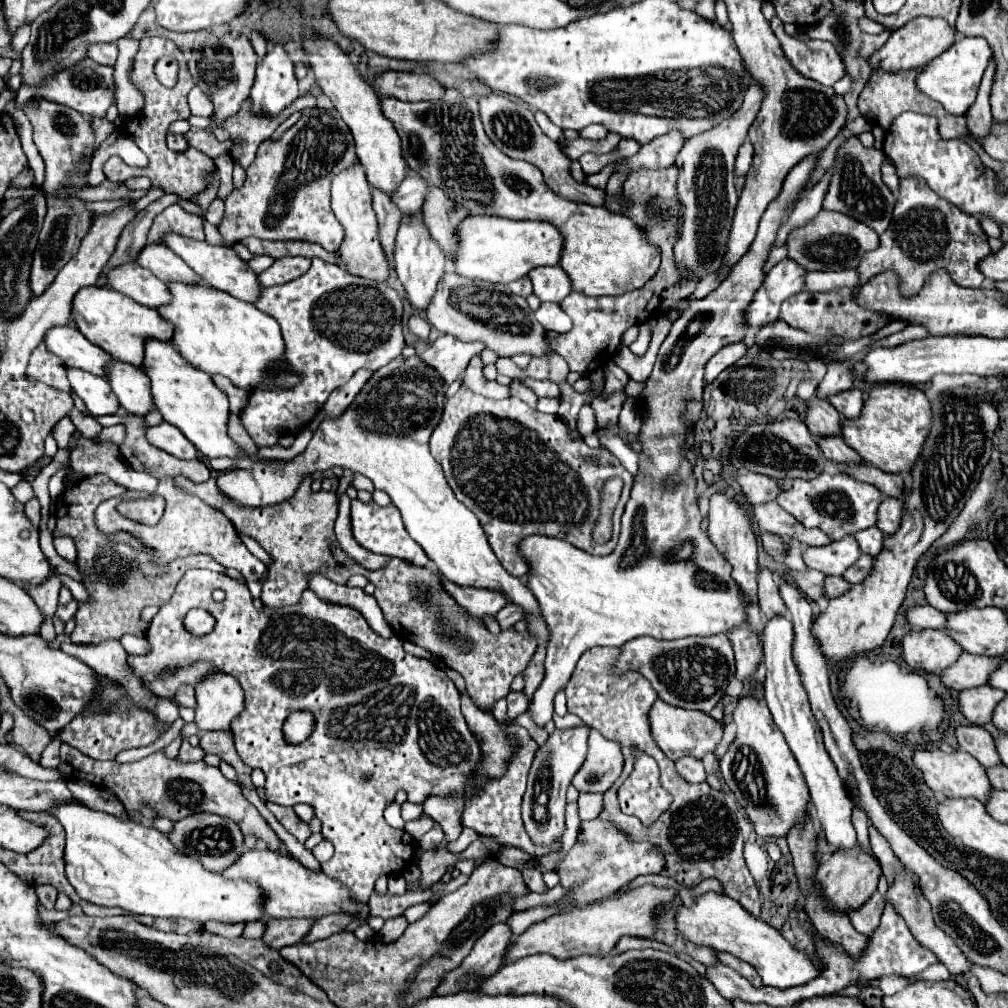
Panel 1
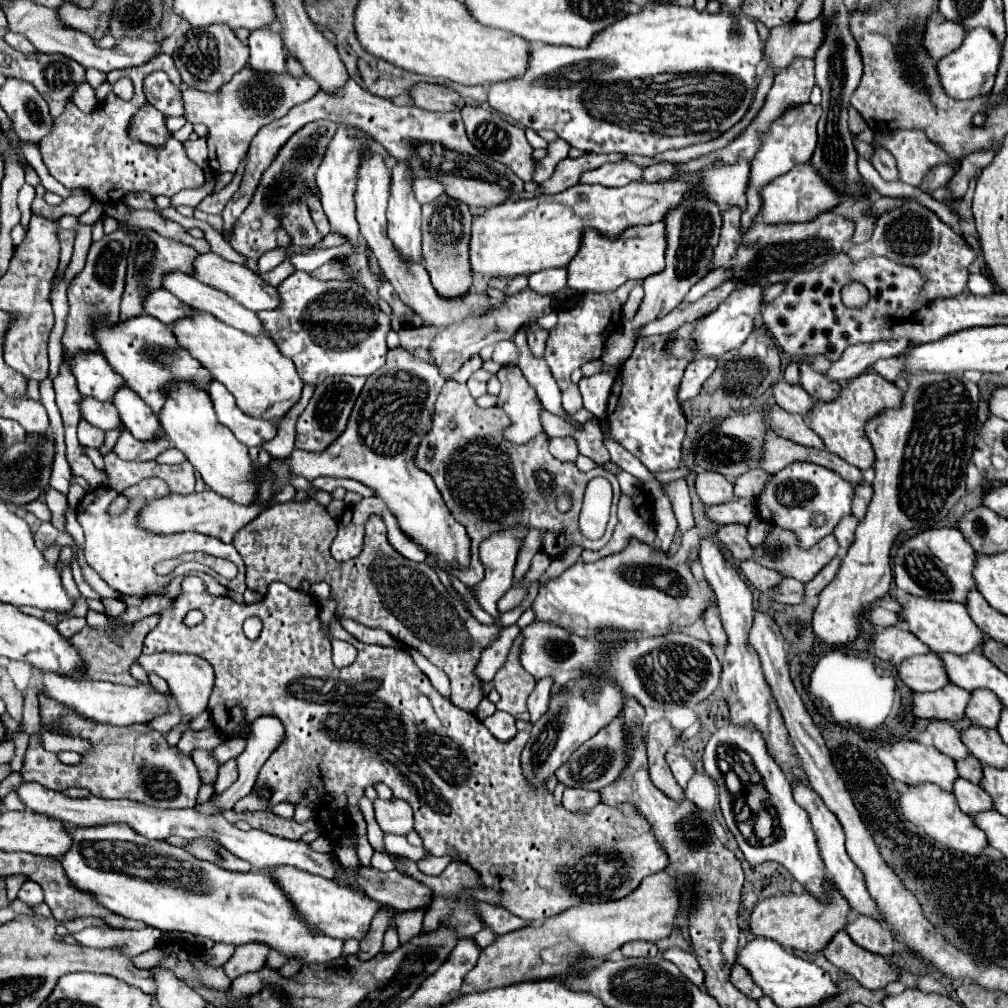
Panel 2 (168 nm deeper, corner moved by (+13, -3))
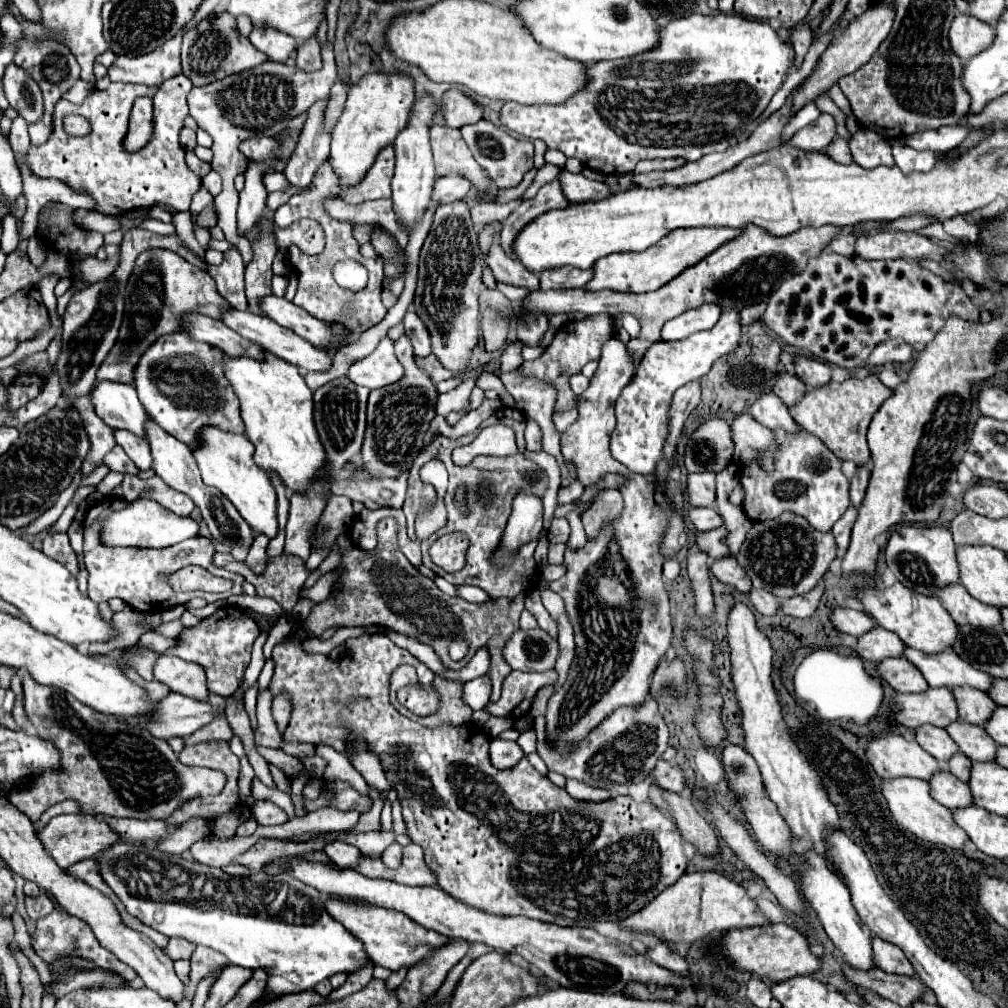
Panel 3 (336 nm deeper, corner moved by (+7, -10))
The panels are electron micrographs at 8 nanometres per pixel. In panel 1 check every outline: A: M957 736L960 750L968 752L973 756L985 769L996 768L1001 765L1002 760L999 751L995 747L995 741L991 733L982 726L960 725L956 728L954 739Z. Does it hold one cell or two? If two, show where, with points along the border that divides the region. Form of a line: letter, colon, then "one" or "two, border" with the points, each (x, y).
A: one

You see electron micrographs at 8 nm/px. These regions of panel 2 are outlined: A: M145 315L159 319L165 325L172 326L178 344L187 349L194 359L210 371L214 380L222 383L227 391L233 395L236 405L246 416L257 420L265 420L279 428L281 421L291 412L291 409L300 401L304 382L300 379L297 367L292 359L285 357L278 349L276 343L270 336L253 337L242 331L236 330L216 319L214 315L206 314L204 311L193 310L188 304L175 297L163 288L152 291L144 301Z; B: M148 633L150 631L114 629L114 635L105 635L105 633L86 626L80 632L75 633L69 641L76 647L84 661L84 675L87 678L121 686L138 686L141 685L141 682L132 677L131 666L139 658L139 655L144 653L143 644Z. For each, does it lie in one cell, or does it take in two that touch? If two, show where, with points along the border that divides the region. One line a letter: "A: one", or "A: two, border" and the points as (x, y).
A: two, border (193, 310), (191, 315), (185, 315), (171, 325)
B: one

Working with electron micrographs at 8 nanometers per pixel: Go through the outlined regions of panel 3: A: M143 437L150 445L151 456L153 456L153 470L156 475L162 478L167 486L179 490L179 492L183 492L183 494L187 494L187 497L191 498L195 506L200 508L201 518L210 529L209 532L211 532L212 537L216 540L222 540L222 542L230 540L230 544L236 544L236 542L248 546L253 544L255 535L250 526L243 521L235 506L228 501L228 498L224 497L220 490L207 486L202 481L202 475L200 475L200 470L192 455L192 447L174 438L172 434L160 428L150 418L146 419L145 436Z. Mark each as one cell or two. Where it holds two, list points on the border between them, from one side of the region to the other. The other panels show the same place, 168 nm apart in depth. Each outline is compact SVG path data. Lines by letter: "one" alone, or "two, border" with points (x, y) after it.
A: one

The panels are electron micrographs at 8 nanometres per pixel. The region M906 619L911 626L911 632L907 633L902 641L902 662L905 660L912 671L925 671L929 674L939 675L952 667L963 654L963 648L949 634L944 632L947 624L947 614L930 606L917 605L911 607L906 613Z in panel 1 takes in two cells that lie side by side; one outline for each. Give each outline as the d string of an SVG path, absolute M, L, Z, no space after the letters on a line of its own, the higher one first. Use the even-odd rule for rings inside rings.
M929 603L924 606L911 607L907 611L906 617L912 630L944 630L947 624L947 614L930 606Z
M920 629L911 630L905 635L902 641L902 653L901 660L902 662L905 660L909 664L910 667L907 667L909 670L925 671L940 676L941 672L957 662L963 654L963 648L953 638L950 638L944 630Z

